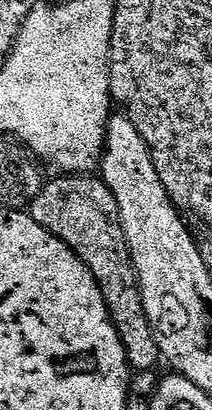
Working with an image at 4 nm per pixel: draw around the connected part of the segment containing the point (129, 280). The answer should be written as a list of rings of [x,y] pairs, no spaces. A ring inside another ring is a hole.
[[[71,175],[57,178],[43,186],[42,192],[30,202],[28,213],[41,227],[48,229],[48,233],[60,237],[64,245],[71,247],[76,257],[80,257],[80,261],[84,261],[86,268],[94,274],[110,311],[110,319],[126,350],[131,372],[153,372],[162,354],[156,345],[152,325],[144,313],[138,277],[128,258],[116,197],[112,197],[108,185],[98,177]]]

